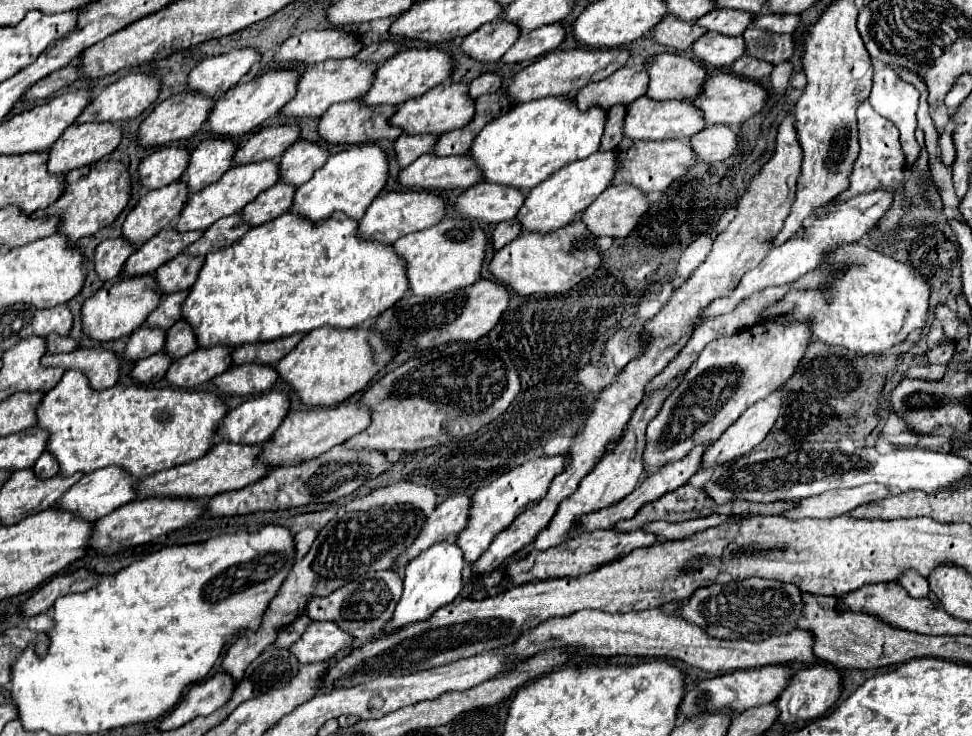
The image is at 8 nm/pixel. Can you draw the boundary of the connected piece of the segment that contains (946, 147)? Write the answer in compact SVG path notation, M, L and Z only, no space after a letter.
M946 127L942 137L940 137L940 151L942 151L942 163L954 163L956 157L956 149L954 149L954 141L952 141L952 129Z

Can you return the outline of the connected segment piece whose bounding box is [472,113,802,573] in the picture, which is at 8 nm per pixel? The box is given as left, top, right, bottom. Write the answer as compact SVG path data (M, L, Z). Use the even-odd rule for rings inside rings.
M788 113L788 117L784 119L784 123L778 129L776 153L762 167L762 171L752 179L748 193L738 201L734 221L726 227L726 231L722 231L716 237L706 261L676 289L676 293L660 309L660 313L644 325L644 333L650 333L650 337L654 337L654 341L650 341L650 345L646 345L646 353L642 353L642 357L636 357L634 361L630 361L630 365L626 365L620 371L618 379L600 393L600 397L592 405L590 417L578 429L578 433L568 449L566 469L552 479L546 497L538 505L534 505L532 509L526 509L522 515L518 515L512 521L512 525L508 529L504 529L492 541L490 549L472 565L474 571L478 571L478 573L496 571L506 559L510 559L512 555L522 551L526 545L530 545L536 539L536 535L548 527L558 505L578 489L582 477L586 477L594 469L594 465L600 461L600 457L604 455L606 445L614 443L622 437L626 423L632 417L634 407L644 397L646 385L658 373L662 373L662 369L666 369L666 365L686 345L686 341L690 339L690 333L700 325L698 313L702 313L702 309L706 309L706 305L710 305L710 301L714 301L718 297L730 297L730 293L734 291L734 285L738 285L740 277L746 271L754 269L754 265L758 265L758 261L762 261L762 257L766 257L766 253L772 249L772 239L778 235L778 231L784 225L784 219L790 213L790 207L794 201L794 191L796 191L796 181L800 175L800 163L802 163L802 149L798 145L798 135L794 129L794 115Z

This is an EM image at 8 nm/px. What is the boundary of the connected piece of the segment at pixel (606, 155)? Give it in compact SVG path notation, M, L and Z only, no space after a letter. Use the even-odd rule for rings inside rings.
M596 151L590 157L584 157L582 161L574 161L566 167L562 167L558 173L554 173L548 181L536 185L524 201L524 207L518 213L518 219L524 227L524 231L540 231L548 233L554 229L560 229L562 225L568 225L582 217L582 211L602 193L610 187L614 173L618 171L618 159L612 151Z

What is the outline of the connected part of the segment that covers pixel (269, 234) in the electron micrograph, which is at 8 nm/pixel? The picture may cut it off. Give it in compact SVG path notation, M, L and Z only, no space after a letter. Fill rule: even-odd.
M282 213L280 217L252 227L240 241L236 241L234 245L208 253L206 255L206 263L194 283L194 287L190 287L190 293L182 305L182 317L192 325L200 347L214 347L214 345L230 345L230 347L238 347L244 343L258 343L258 341L274 341L274 339L282 339L294 333L310 333L312 329L330 325L330 327L358 327L362 323L366 323L370 319L370 323L384 313L390 305L394 305L398 299L402 299L410 287L408 287L408 277L406 277L406 261L394 251L392 245L386 243L378 243L374 239L360 239L358 235L358 221L350 221L350 217L342 217L342 213L334 213L334 217L330 217L330 221L318 221L318 225L310 225L310 221L302 221L302 217L298 217L296 213Z

